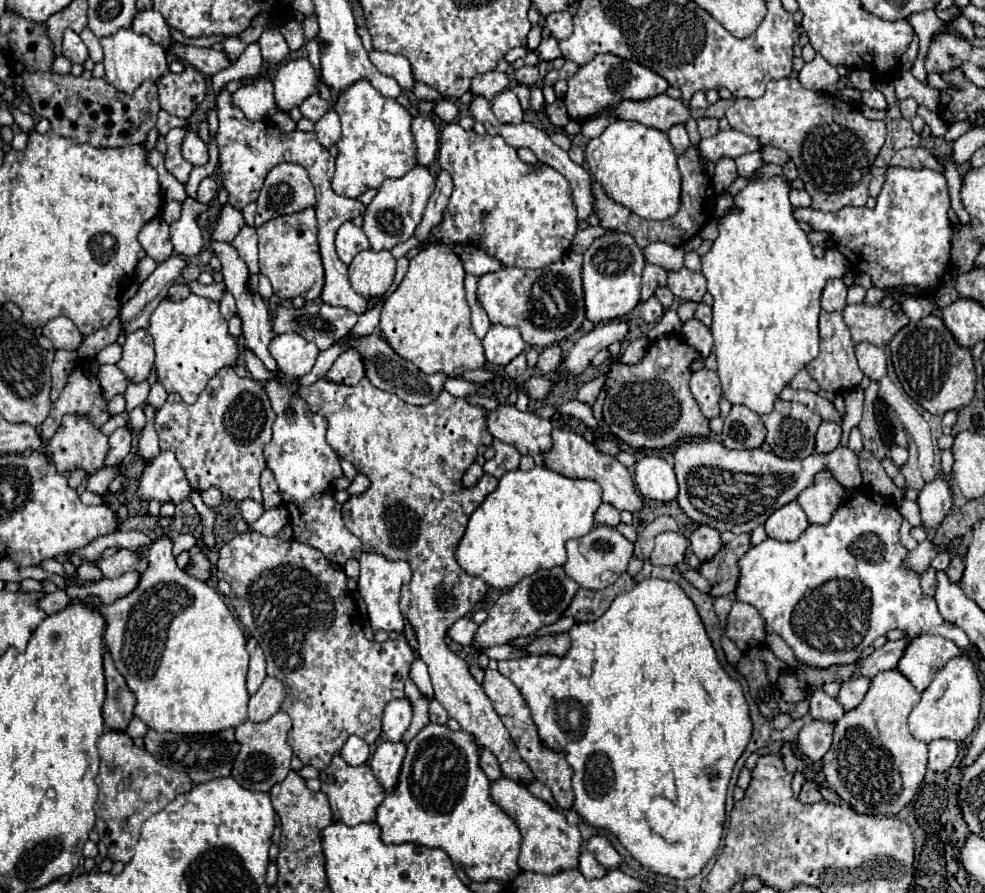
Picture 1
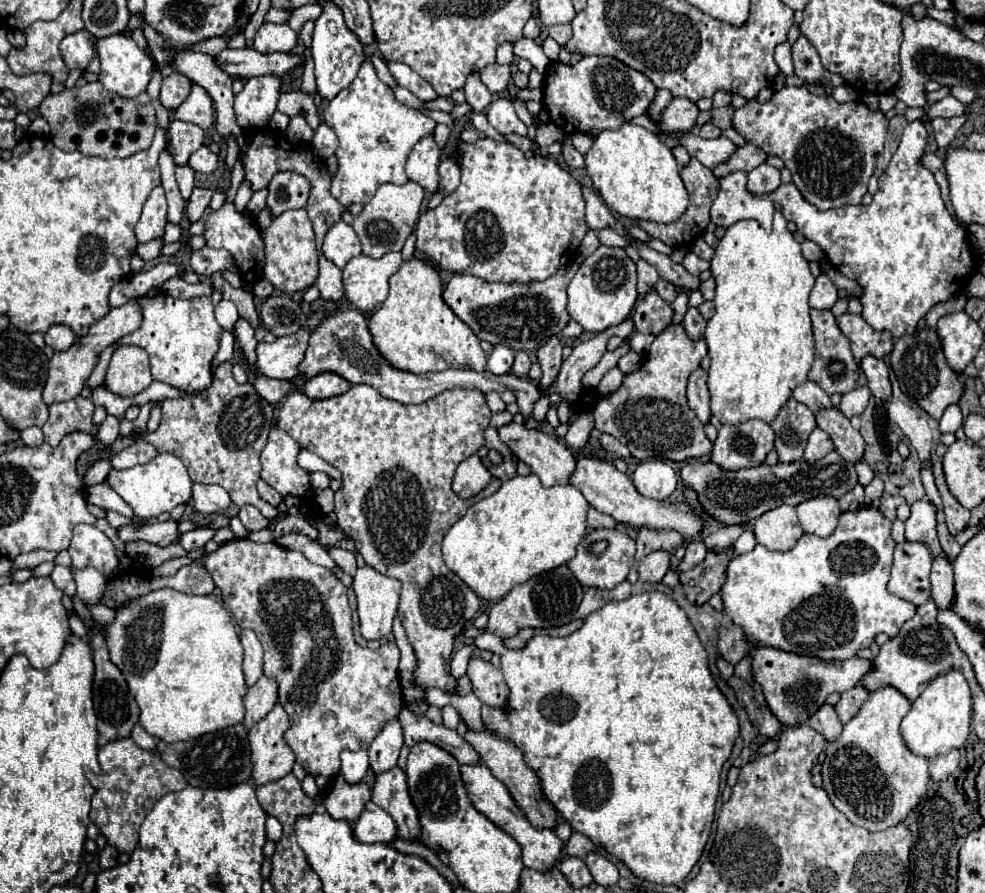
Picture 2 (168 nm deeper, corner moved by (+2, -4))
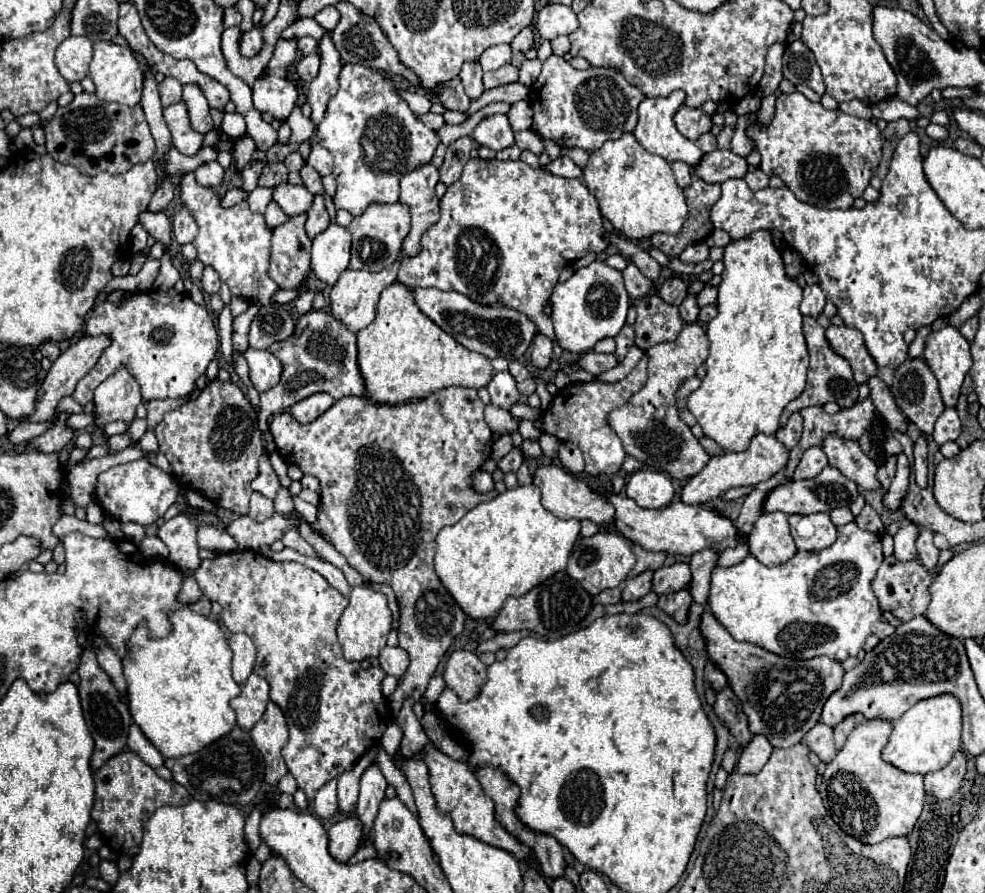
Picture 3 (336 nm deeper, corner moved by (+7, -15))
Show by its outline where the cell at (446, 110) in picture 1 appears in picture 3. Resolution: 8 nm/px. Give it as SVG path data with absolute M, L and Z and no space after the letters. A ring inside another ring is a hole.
M508 83L508 85L502 85L502 87L496 87L496 89L490 89L490 91L484 91L480 99L472 101L468 111L466 111L466 117L474 115L476 111L480 111L482 107L486 107L488 103L494 103L494 101L506 101L506 103L518 103L522 99L528 99L528 93L530 89L520 85L520 83Z

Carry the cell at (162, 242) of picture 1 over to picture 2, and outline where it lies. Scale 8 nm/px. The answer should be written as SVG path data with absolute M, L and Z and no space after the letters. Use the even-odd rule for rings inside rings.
M157 186L149 194L149 198L147 198L147 202L143 206L143 214L141 214L139 222L135 224L137 242L149 242L149 240L153 240L157 236L163 236L165 224L167 224L165 192L163 192L163 186Z

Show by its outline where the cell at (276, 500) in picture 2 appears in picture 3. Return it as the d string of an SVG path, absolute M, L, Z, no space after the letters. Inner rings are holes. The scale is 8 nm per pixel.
M252 493L252 499L250 499L250 513L248 513L248 515L250 515L254 521L266 521L272 513L274 513L272 499L266 499L264 495Z

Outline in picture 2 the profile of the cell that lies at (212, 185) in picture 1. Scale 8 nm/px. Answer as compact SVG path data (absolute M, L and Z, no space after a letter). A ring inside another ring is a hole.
M195 188L195 190L193 190L191 198L187 200L187 208L185 208L185 214L187 214L187 218L191 220L191 224L197 222L197 220L203 216L205 208L209 206L211 194L213 194L213 192L207 190L207 188Z

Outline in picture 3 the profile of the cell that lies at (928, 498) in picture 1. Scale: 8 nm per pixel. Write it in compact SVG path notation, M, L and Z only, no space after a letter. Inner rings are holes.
M902 523L900 531L894 535L894 557L898 561L916 559L918 557L916 539L918 539L918 525Z

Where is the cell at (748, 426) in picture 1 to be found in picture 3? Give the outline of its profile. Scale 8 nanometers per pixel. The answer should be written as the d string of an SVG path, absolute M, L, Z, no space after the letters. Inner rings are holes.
M758 433L752 437L750 447L736 453L736 451L724 451L722 455L712 457L706 467L692 477L692 481L682 489L682 501L686 505L700 505L706 501L716 499L718 495L726 493L728 489L742 487L742 485L756 485L760 481L766 481L774 473L782 471L788 461L788 449L774 437L774 435L764 435Z

